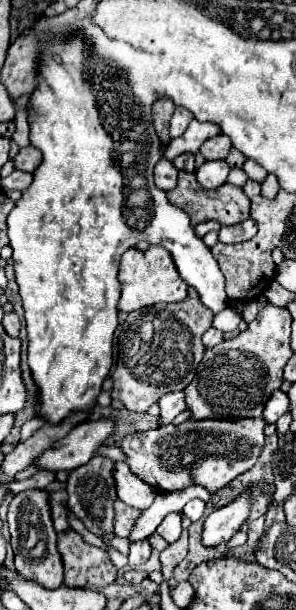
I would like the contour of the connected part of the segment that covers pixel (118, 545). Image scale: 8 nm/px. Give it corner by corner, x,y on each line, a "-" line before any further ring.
94,455
90,463
70,473
66,491
68,491
68,509
86,525
86,529
96,533
100,539
104,539
110,547
114,547
122,555
128,555
130,539
120,539
114,533
114,499
118,499
114,483
114,461
102,455

